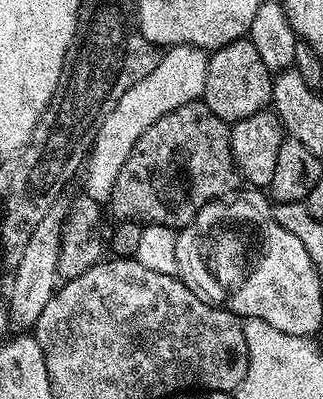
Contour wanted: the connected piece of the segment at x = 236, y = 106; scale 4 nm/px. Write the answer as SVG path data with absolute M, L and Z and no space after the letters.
M249 37L232 41L228 45L218 47L208 55L208 77L204 81L202 99L220 117L231 125L244 121L244 117L252 117L252 113L260 113L271 106L274 94L272 72L264 65L260 53L256 53L256 45L252 45Z

